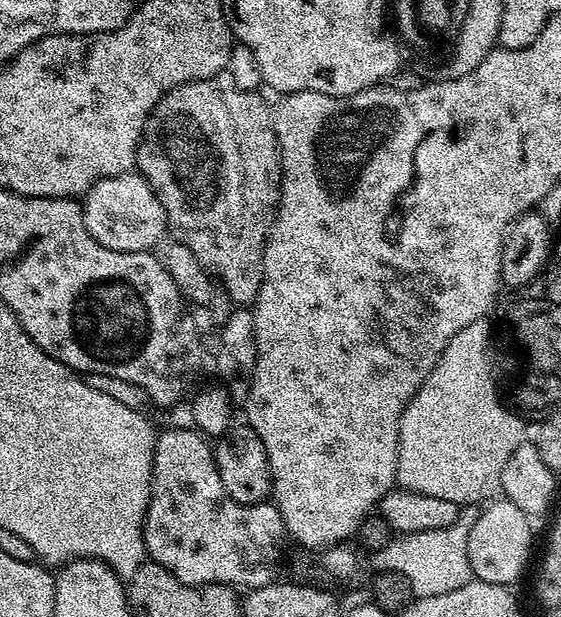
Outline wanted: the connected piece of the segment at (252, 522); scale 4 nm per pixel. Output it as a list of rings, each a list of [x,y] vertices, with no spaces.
[[[196,428],[165,429],[157,433],[153,452],[151,495],[143,523],[143,539],[148,560],[159,563],[175,579],[188,585],[242,585],[245,591],[274,584],[277,564],[281,561],[281,544],[287,541],[285,524],[276,505],[235,503],[219,479],[213,445]]]

